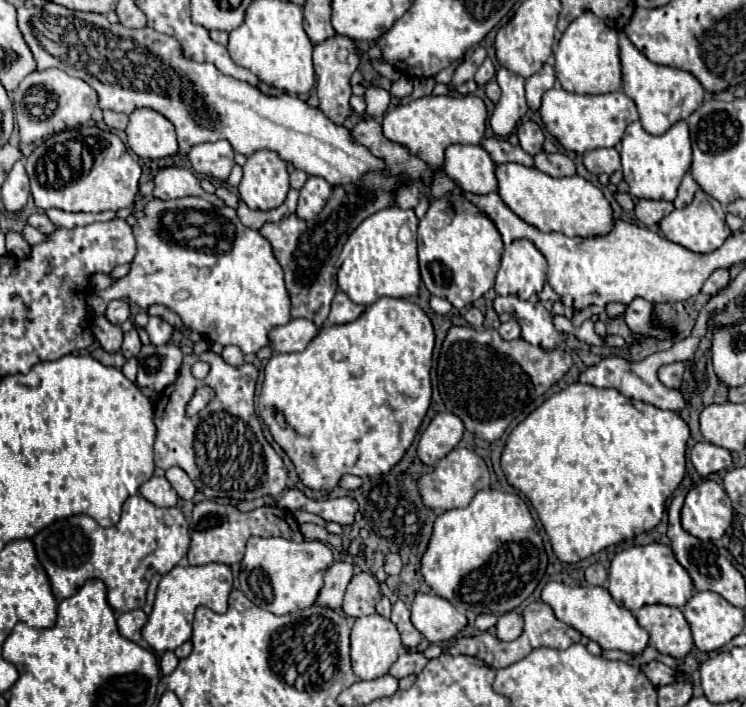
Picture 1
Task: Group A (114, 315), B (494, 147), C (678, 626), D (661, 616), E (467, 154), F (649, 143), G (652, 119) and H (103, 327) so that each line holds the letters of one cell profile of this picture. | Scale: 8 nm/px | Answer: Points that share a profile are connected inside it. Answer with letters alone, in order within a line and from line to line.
A
B
C D
E
F
G
H

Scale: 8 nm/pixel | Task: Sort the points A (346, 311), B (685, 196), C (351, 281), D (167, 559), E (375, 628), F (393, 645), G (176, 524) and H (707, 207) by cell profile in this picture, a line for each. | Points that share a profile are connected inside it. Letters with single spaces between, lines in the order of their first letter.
A
B
C
D G
E F
H

